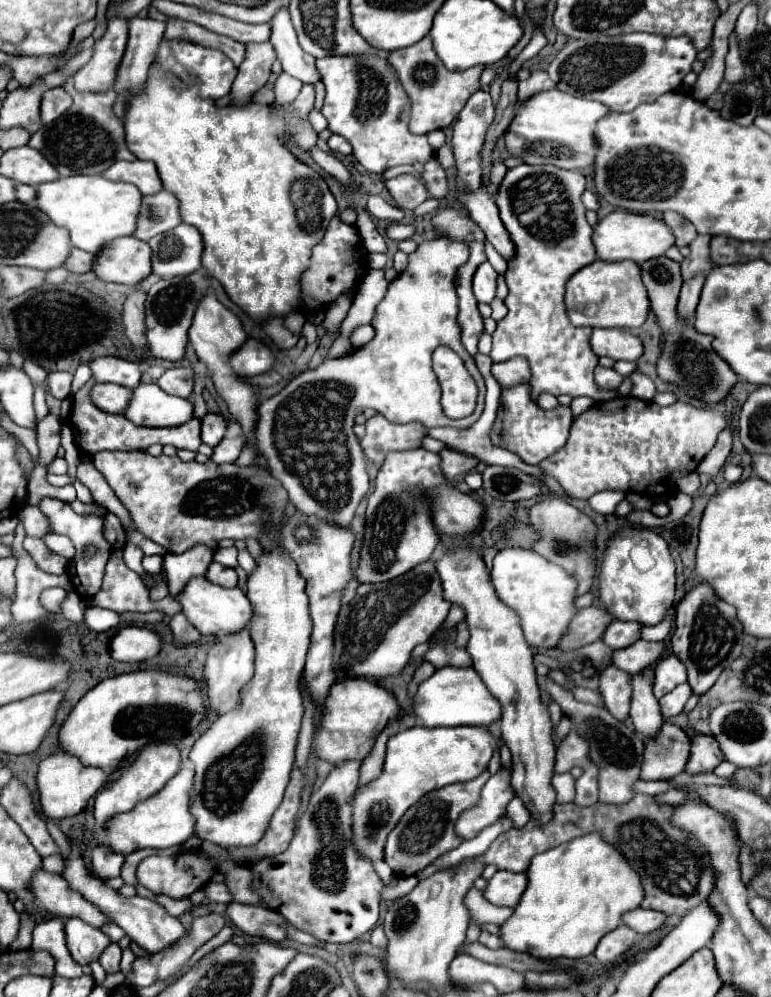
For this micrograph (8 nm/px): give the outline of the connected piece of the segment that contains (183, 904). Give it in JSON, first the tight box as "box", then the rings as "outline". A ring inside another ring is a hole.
{"box":[153,895,191,917],"outline":[[[157,895],[157,897],[153,897],[153,901],[163,905],[167,909],[167,913],[173,915],[173,917],[179,917],[183,911],[191,909],[189,899],[171,899],[171,897],[165,897],[165,895]]]}

